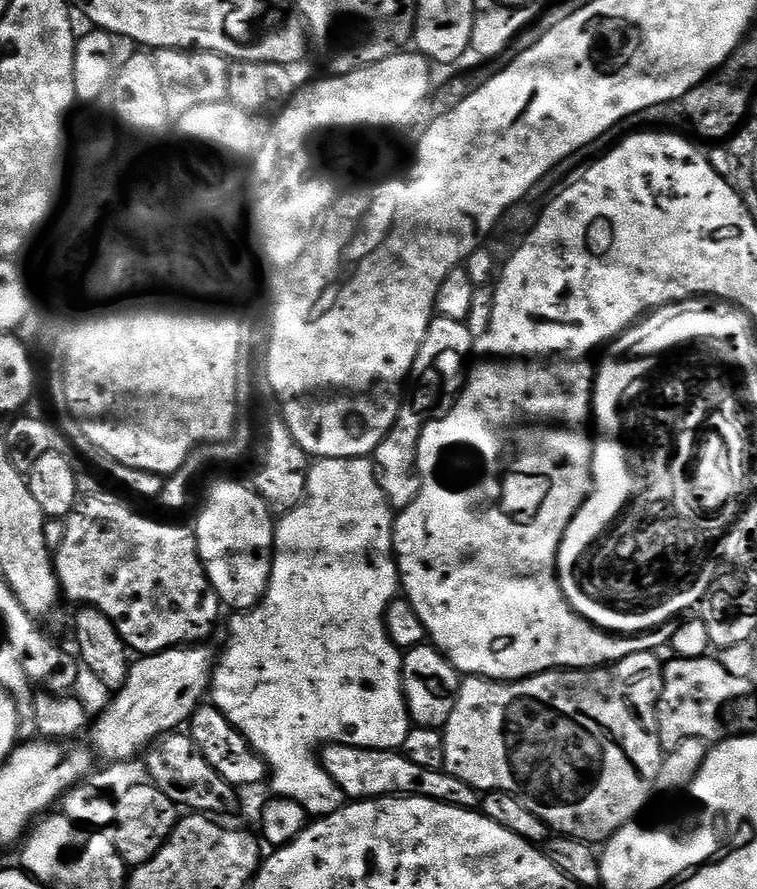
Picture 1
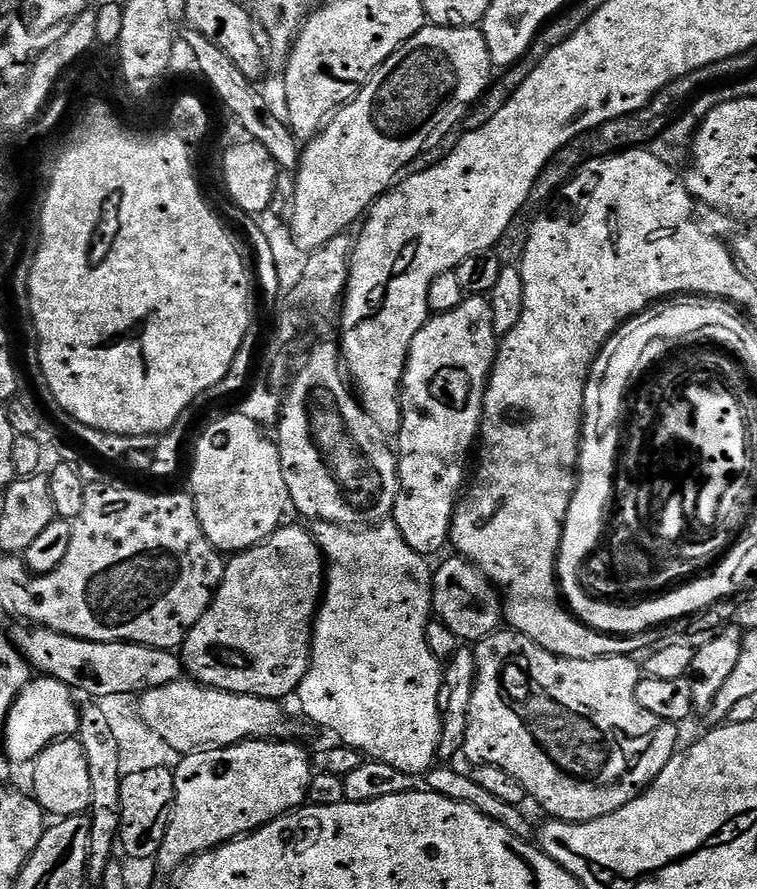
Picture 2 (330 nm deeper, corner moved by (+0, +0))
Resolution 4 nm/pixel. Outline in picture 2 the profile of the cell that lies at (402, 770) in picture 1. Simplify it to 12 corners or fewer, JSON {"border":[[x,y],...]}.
{"border":[[181,678],[138,696],[187,754],[293,735],[285,705]]}

